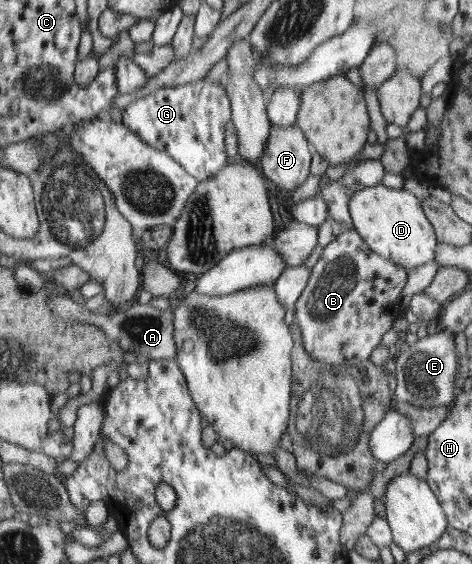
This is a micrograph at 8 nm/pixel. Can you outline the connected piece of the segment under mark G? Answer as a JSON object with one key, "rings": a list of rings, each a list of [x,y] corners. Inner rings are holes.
{"rings":[[[205,79],[150,92],[122,111],[124,126],[152,147],[166,151],[199,181],[226,166],[226,134],[231,120],[231,101],[226,90]]]}

